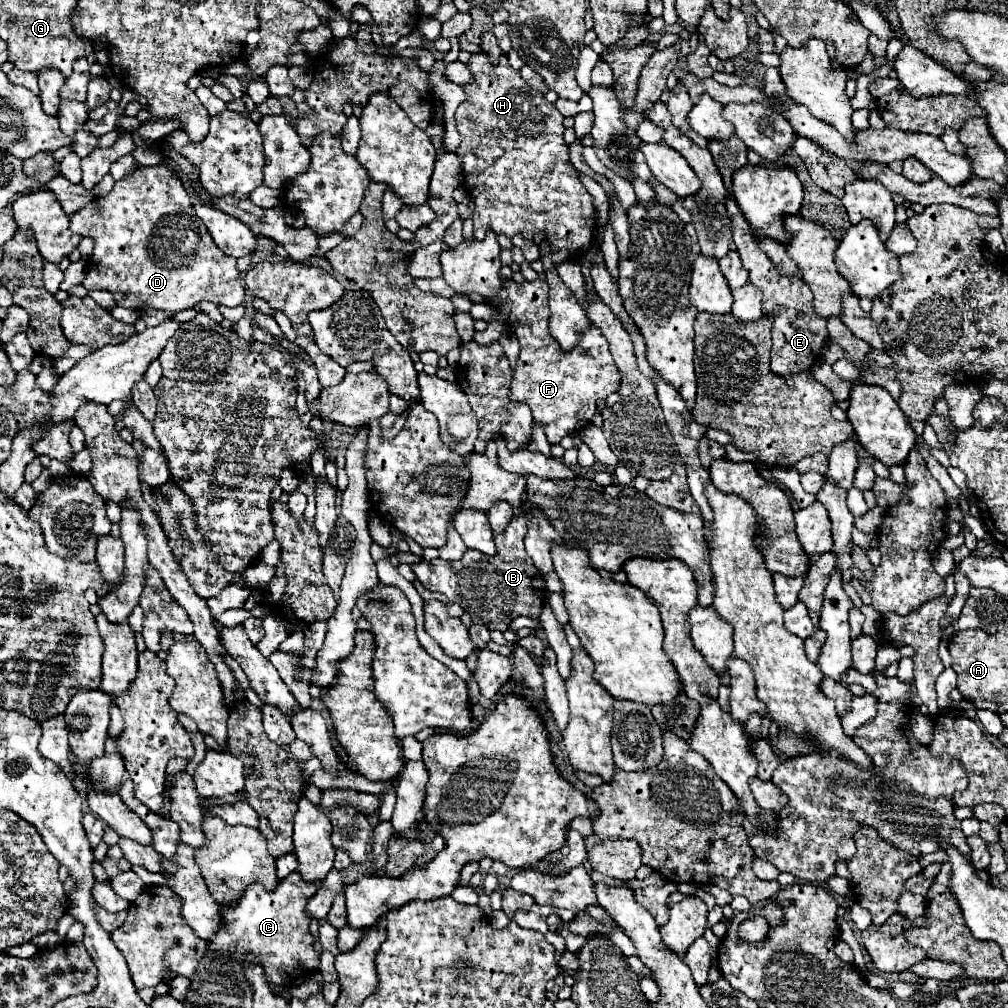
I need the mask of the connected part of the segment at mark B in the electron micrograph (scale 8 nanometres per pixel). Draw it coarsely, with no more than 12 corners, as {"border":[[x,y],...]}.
{"border":[[530,514],[512,516],[486,556],[410,568],[474,624],[538,622],[548,592],[524,548]]}

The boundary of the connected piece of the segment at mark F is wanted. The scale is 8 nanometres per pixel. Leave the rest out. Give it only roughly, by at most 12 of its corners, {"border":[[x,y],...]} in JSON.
{"border":[[508,280],[520,342],[510,398],[548,442],[590,424],[620,372],[596,328],[570,352],[548,330],[544,280]]}

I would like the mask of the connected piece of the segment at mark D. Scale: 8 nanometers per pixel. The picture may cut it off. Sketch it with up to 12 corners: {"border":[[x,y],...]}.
{"border":[[138,166],[72,214],[82,286],[122,308],[240,306],[168,166]]}

